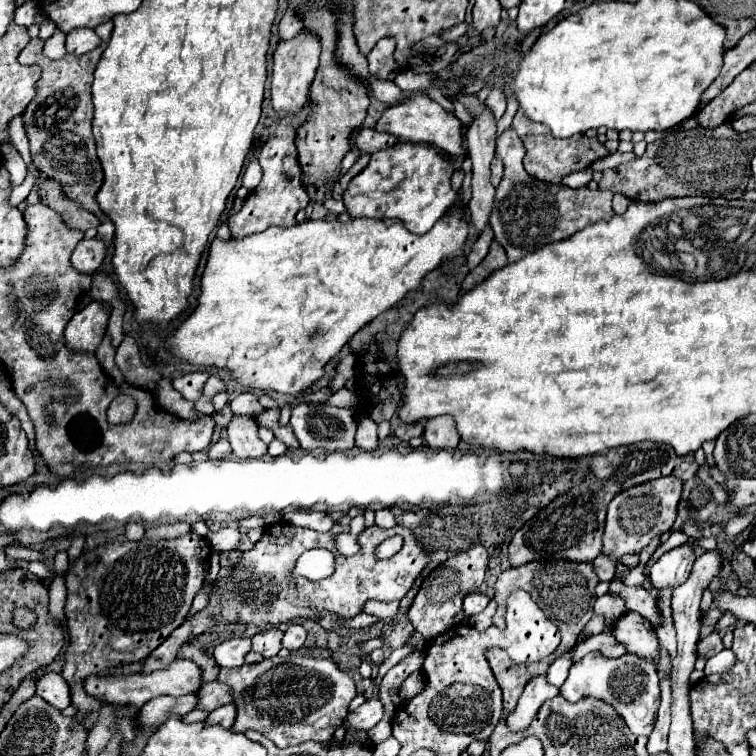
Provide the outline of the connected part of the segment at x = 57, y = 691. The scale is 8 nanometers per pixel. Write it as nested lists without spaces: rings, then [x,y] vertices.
[[[48,672],[44,674],[44,678],[38,680],[36,686],[36,694],[42,696],[48,704],[52,704],[58,710],[68,708],[70,702],[70,690],[68,690],[68,682],[64,682],[64,678],[58,672]]]

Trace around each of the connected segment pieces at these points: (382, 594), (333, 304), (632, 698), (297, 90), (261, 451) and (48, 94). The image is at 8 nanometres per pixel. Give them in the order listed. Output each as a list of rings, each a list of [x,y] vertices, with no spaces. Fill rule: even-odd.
[[[278,522],[272,524],[264,530],[262,538],[254,544],[252,550],[240,554],[240,562],[234,568],[228,568],[228,574],[220,576],[210,584],[210,594],[208,594],[208,604],[202,612],[196,612],[184,620],[182,626],[178,626],[168,640],[164,640],[146,660],[144,672],[154,672],[158,668],[166,668],[170,662],[176,660],[178,650],[182,644],[192,642],[192,638],[208,632],[212,626],[220,624],[254,624],[260,630],[266,628],[278,628],[284,622],[292,622],[296,618],[310,618],[318,620],[322,610],[342,616],[342,618],[354,618],[362,612],[366,600],[380,600],[380,602],[392,602],[392,600],[402,600],[406,592],[412,588],[416,578],[422,574],[422,570],[428,566],[430,556],[428,552],[418,544],[416,536],[404,528],[404,526],[394,526],[390,530],[372,526],[366,528],[358,536],[358,546],[360,552],[354,556],[342,556],[338,554],[334,546],[334,538],[340,532],[348,532],[348,526],[334,524],[334,528],[326,534],[320,534],[310,528],[300,528],[288,522]],[[400,534],[404,538],[404,548],[394,554],[388,560],[378,560],[374,556],[376,548],[380,542],[384,542],[390,536]],[[310,548],[326,548],[336,552],[336,572],[320,582],[306,580],[302,576],[292,576],[294,564],[298,556],[304,550]]]
[[[452,206],[448,210],[448,214],[444,218],[440,218],[434,228],[430,232],[426,232],[424,236],[416,236],[416,234],[410,234],[406,230],[406,226],[400,222],[400,220],[368,220],[368,218],[354,218],[350,222],[338,222],[338,220],[306,220],[302,224],[296,224],[296,226],[290,226],[290,228],[280,228],[280,226],[272,226],[264,232],[256,232],[256,234],[250,234],[246,238],[230,238],[230,240],[220,240],[220,238],[214,238],[212,244],[210,244],[210,252],[208,252],[208,260],[206,260],[206,268],[202,272],[202,280],[200,280],[200,296],[198,296],[198,304],[196,308],[190,312],[190,316],[176,328],[172,330],[166,338],[164,338],[164,346],[166,350],[188,362],[188,364],[194,364],[194,366],[212,366],[212,368],[218,368],[218,370],[228,370],[230,372],[230,378],[236,380],[240,386],[244,388],[252,388],[252,390],[274,390],[274,392],[280,392],[280,394],[290,394],[294,396],[298,402],[296,406],[292,408],[292,418],[290,418],[290,424],[294,428],[294,434],[296,434],[296,440],[300,444],[300,448],[304,452],[310,452],[310,450],[316,450],[316,448],[324,448],[328,452],[336,452],[336,450],[352,450],[354,448],[354,436],[356,436],[356,428],[358,428],[358,416],[354,416],[354,412],[324,412],[324,404],[320,402],[310,402],[304,396],[304,392],[308,388],[312,388],[322,376],[324,376],[324,368],[328,366],[328,362],[344,348],[344,344],[358,332],[362,330],[366,324],[370,324],[378,314],[390,310],[392,306],[396,306],[404,296],[406,292],[410,290],[416,290],[424,278],[424,274],[432,272],[440,262],[444,262],[446,258],[454,258],[462,252],[462,246],[466,242],[466,236],[468,236],[468,222],[462,220],[462,212],[464,208],[458,208],[458,206]]]
[[[588,654],[580,662],[572,664],[570,676],[560,686],[560,694],[568,702],[578,702],[584,696],[600,698],[618,710],[618,714],[626,720],[628,728],[634,734],[650,736],[650,732],[654,730],[658,706],[660,706],[660,684],[658,682],[660,678],[658,678],[656,668],[642,658],[624,654],[620,658],[608,660],[600,654]]]
[[[300,32],[296,38],[282,40],[278,44],[274,52],[274,72],[272,72],[272,106],[280,118],[286,114],[296,114],[304,106],[308,98],[308,88],[318,68],[318,56],[320,56],[320,40],[316,38],[316,34]]]
[[[232,416],[226,426],[226,432],[238,458],[260,458],[266,454],[266,444],[258,438],[258,426],[254,418]]]
[[[34,38],[28,42],[24,52],[20,54],[20,62],[26,64],[38,64],[42,68],[42,78],[38,80],[38,94],[24,110],[24,128],[26,136],[30,140],[30,152],[34,166],[48,178],[54,178],[60,182],[64,196],[80,202],[84,210],[96,214],[100,218],[98,236],[112,246],[114,238],[114,226],[112,220],[96,206],[96,190],[100,190],[104,172],[100,166],[100,160],[96,156],[96,140],[92,136],[92,118],[94,118],[94,106],[90,100],[90,86],[94,80],[94,68],[100,60],[100,54],[104,52],[106,44],[98,46],[96,50],[80,56],[80,58],[62,58],[62,60],[48,60],[42,54],[40,40]],[[62,132],[78,134],[80,138],[62,138]]]

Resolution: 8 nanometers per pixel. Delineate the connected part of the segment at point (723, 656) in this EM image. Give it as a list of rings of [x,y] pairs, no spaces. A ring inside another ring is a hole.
[[[722,650],[718,652],[716,656],[708,658],[706,662],[706,668],[704,668],[704,674],[722,674],[726,670],[732,668],[732,662],[734,662],[734,652],[732,650]]]

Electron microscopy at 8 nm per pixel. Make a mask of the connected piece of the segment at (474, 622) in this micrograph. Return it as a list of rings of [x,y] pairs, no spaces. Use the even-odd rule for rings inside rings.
[[[491,599],[488,606],[479,614],[471,616],[468,620],[470,625],[474,626],[478,631],[483,631],[492,625],[492,618],[497,610],[496,602]]]

